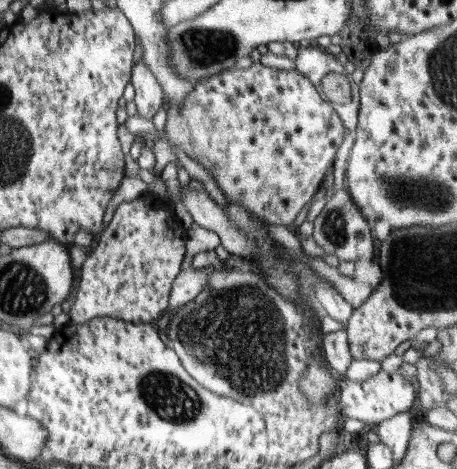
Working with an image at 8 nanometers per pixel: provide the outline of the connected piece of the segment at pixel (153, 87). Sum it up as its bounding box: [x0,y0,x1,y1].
[130,62,166,119]

